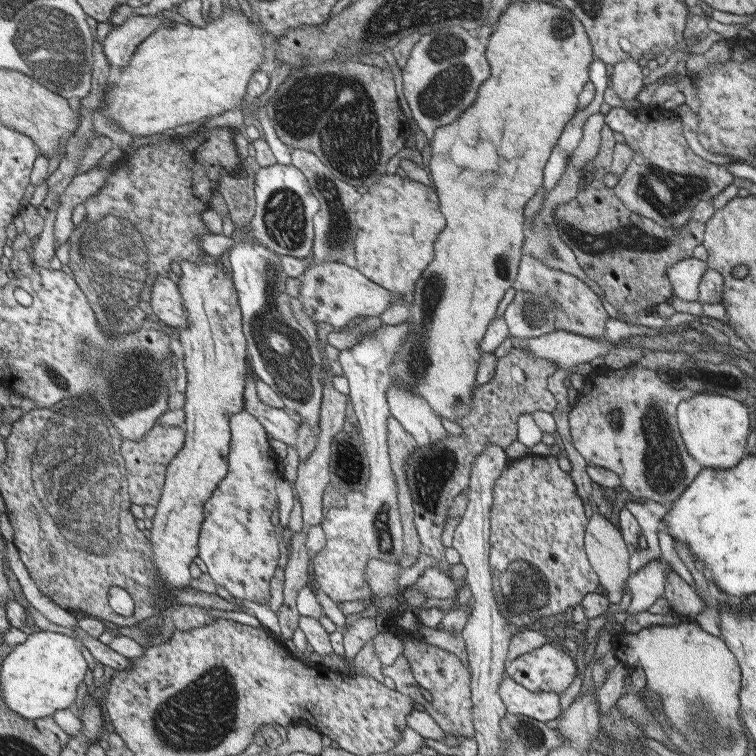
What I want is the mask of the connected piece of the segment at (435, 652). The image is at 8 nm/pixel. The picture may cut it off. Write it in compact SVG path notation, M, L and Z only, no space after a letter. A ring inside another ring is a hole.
M393 621L387 626L387 630L395 633L395 636L401 639L403 645L401 654L409 662L415 684L431 694L431 701L425 701L419 695L417 687L413 685L405 688L405 694L410 695L423 706L424 711L443 729L444 736L449 733L455 736L457 740L465 737L474 738L473 704L471 702L471 692L469 692L469 683L471 683L470 668L463 666L453 653L425 642L423 636L418 632L419 627L417 630L408 631L398 627Z

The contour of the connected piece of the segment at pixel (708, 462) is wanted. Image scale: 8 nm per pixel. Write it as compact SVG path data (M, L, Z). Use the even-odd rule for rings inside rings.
M693 394L676 407L676 424L687 455L705 468L731 468L739 463L745 438L749 434L749 418L739 401L719 394Z

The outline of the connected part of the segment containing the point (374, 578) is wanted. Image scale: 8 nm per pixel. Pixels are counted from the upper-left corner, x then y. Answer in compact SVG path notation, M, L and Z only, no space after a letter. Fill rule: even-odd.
M373 558L368 563L365 581L371 587L375 598L380 599L385 595L399 593L403 590L396 585L396 578L399 577L403 567L403 563L385 562L379 558Z

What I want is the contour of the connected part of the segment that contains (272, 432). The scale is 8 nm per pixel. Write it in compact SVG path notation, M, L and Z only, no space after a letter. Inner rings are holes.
M247 378L243 384L243 408L264 427L273 440L295 447L296 430L300 423L284 409L265 406L257 399L255 378Z

